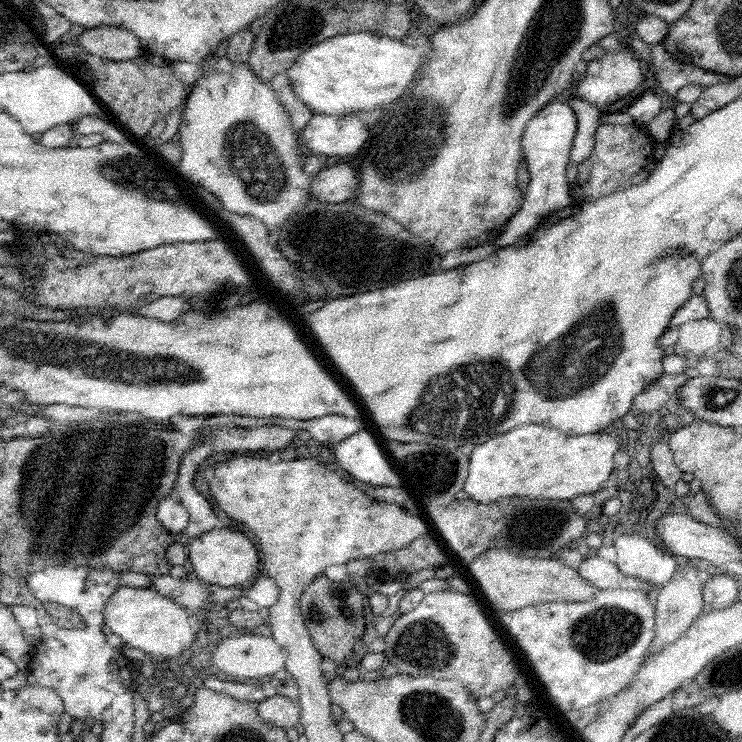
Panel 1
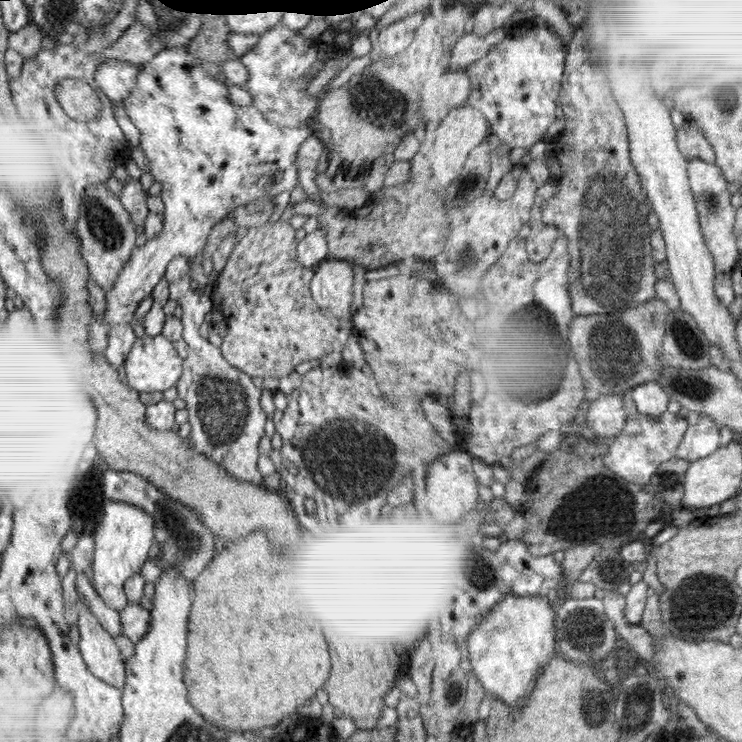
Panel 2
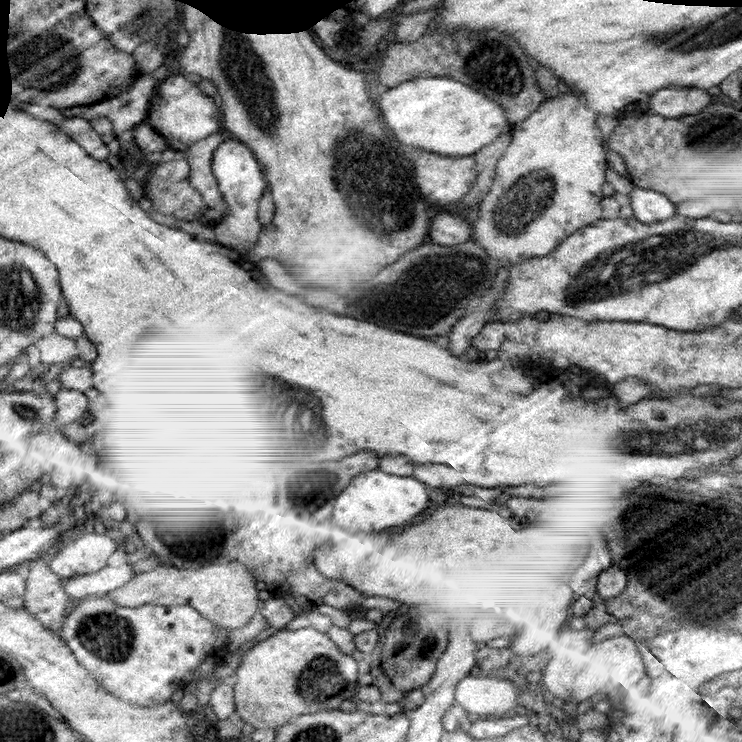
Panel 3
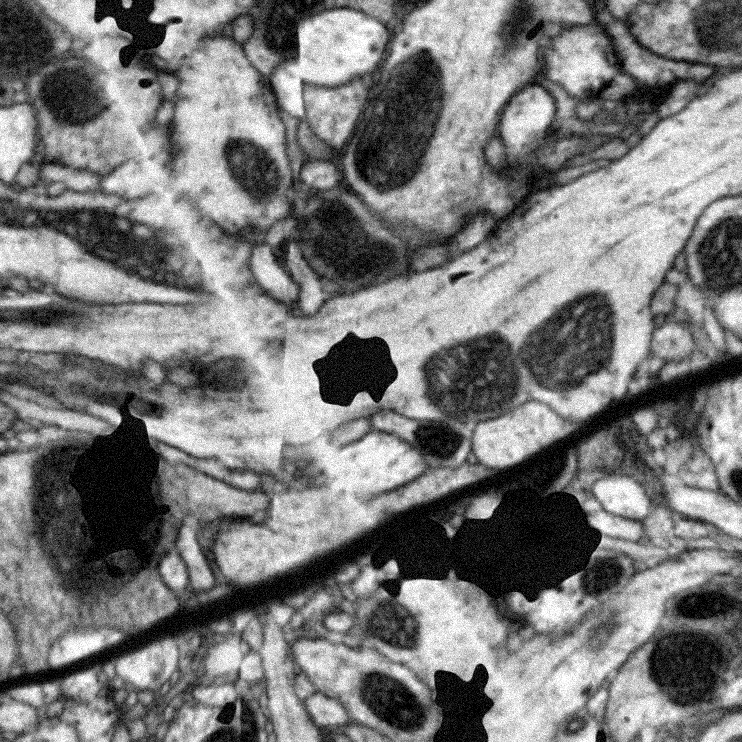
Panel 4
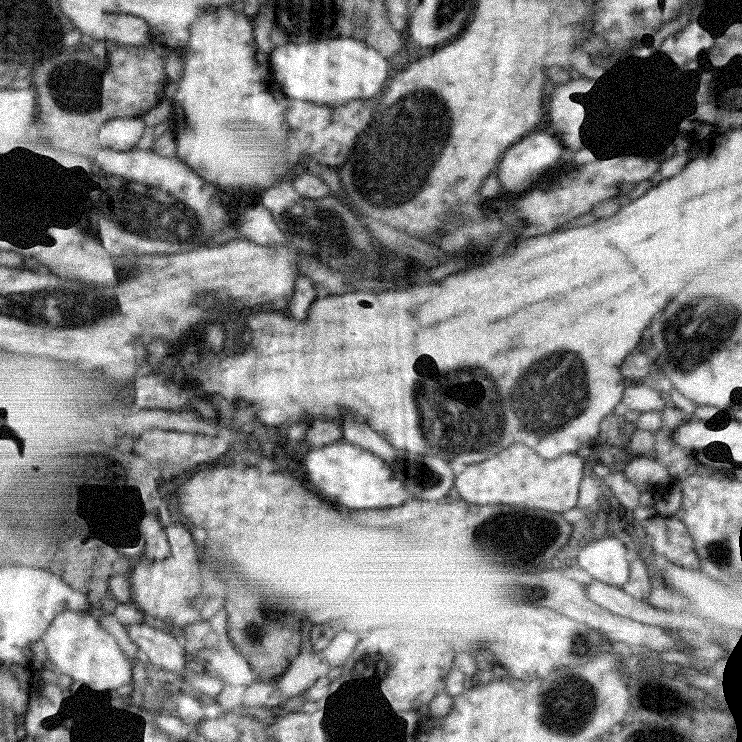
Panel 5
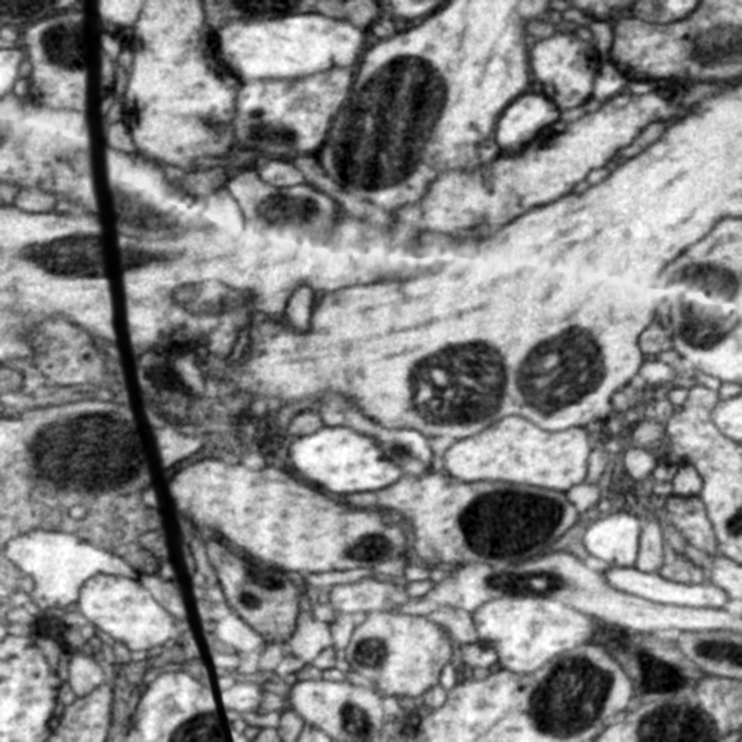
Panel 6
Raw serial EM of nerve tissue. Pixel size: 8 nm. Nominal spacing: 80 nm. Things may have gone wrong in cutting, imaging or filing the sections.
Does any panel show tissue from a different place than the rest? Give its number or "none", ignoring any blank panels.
2

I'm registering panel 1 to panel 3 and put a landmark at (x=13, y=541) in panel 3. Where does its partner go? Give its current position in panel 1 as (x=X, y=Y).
(x=716, y=538)

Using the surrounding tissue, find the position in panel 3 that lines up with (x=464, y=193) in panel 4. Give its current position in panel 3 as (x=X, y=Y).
(x=296, y=242)

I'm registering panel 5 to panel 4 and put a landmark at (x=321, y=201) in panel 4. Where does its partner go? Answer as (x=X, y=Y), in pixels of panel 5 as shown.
(x=317, y=206)

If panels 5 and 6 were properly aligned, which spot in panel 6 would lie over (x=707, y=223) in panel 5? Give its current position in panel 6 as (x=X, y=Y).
(x=697, y=186)

